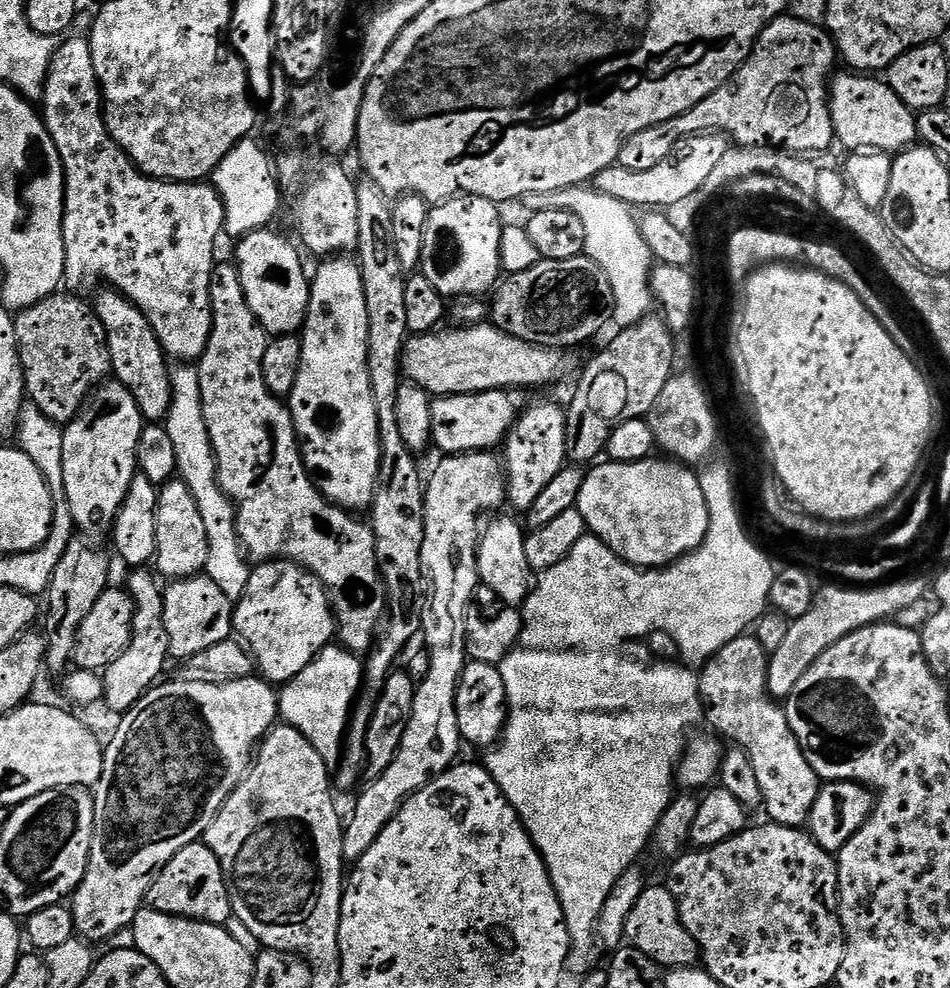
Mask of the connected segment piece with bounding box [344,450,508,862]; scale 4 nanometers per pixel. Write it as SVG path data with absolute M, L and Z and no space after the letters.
M485 450L483 452L462 452L459 454L448 454L443 457L444 461L437 466L432 472L432 477L429 475L426 480L426 487L424 489L424 513L426 514L426 538L422 538L422 566L424 567L424 574L427 583L432 583L432 624L425 623L422 628L422 640L426 645L426 651L430 658L430 670L417 683L416 697L414 698L414 710L410 714L410 722L406 726L406 734L402 734L402 746L398 746L398 754L394 758L394 762L390 762L390 766L383 772L382 775L371 779L370 783L364 790L364 793L356 800L356 805L352 808L352 817L347 817L346 827L344 830L344 858L345 861L355 862L362 858L362 854L366 854L366 850L370 850L370 846L374 846L374 842L378 838L378 834L382 834L382 830L386 830L386 826L398 814L398 810L405 804L408 799L415 795L416 792L422 790L424 786L429 784L436 776L441 776L447 768L451 768L453 764L457 763L456 756L462 749L462 741L460 739L460 731L458 730L458 714L456 713L456 691L460 685L460 679L464 673L465 664L469 663L470 657L468 654L468 647L466 646L466 622L468 621L468 607L472 605L473 600L476 599L476 589L481 587L480 571L478 570L478 558L476 551L480 549L480 541L482 539L482 523L480 524L480 515L483 512L492 512L495 508L500 508L506 504L508 500L508 473L506 465L495 451Z

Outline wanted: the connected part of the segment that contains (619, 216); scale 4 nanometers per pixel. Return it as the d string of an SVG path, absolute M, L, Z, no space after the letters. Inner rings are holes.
M591 186L539 192L537 196L527 197L526 204L529 204L529 209L532 210L570 210L578 214L578 218L582 218L582 226L586 229L584 251L600 267L602 274L606 274L606 279L614 290L616 305L612 311L612 320L617 329L628 328L653 311L652 251L646 244L646 238L642 238L640 233L637 213L629 205L622 203L618 198L609 198L607 194L602 194Z

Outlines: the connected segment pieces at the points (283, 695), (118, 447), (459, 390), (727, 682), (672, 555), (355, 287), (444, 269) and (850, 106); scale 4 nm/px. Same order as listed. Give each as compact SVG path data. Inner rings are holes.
M329 646L316 655L314 662L310 662L302 674L283 685L279 693L280 716L310 741L329 766L340 763L350 717L361 695L363 679L364 666L359 655L343 646Z
M112 378L101 384L100 387L85 400L84 407L81 408L80 413L64 428L64 437L62 438L62 482L66 486L66 502L70 502L70 514L72 515L73 525L75 525L81 533L92 534L88 532L100 532L103 528L105 531L111 529L112 525L115 524L116 516L120 513L122 502L130 490L130 482L138 475L136 451L138 450L138 438L142 434L145 423L144 415L140 413L140 407L134 398L134 394L130 394L130 390L126 390L126 386L122 386L115 378Z
M476 322L471 326L462 326L464 328L454 332L444 332L445 330L437 330L431 334L412 334L409 335L408 341L404 344L404 358L402 361L402 372L411 383L422 386L433 397L439 398L442 396L461 396L462 394L470 394L471 392L493 392L496 388L505 390L517 390L516 388L544 388L547 384L552 384L555 380L560 380L568 372L568 360L563 351L558 348L547 348L546 346L538 346L530 342L522 342L522 338L514 338L510 334L506 334L497 328L491 322Z
M745 634L726 642L726 646L722 646L722 650L714 653L700 670L702 712L706 717L706 724L708 720L710 727L717 728L712 730L721 737L733 736L736 739L733 741L750 754L750 762L754 762L754 775L762 786L764 795L762 808L763 811L768 811L767 819L773 824L781 824L787 828L803 829L820 793L822 781L804 756L798 738L790 730L790 722L783 707L768 695L769 659L770 653L764 649L762 642L756 640L755 635Z
M649 458L633 464L600 462L584 477L576 507L584 518L585 529L597 536L614 554L635 568L665 568L699 548L708 533L710 514L700 477L691 467L672 458Z
M328 258L310 280L308 317L302 329L302 366L298 382L286 403L292 412L296 435L300 437L304 464L312 473L321 494L341 508L371 509L376 486L380 482L380 435L378 410L370 386L368 369L368 315L360 265L352 258Z
M461 194L429 211L419 271L445 298L476 298L479 292L491 293L497 287L502 276L500 247L505 225L500 224L496 208L495 200Z
M868 74L833 75L830 80L832 130L838 144L852 154L865 150L899 154L917 143L917 113L890 90L887 82ZM880 79L880 80L876 80Z

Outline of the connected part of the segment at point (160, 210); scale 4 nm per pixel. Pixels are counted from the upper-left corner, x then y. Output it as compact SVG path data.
M72 34L63 41L65 44L61 43L57 47L54 58L52 59L52 65L48 71L48 77L46 78L46 86L44 87L44 99L42 101L42 119L46 127L48 127L48 133L50 138L54 138L54 146L58 146L58 154L62 158L62 166L64 167L64 282L63 287L67 289L69 293L80 294L83 293L83 288L95 289L97 286L95 284L100 284L105 280L107 287L109 289L118 291L122 293L127 300L134 302L134 306L138 306L138 310L142 310L142 314L146 314L146 318L150 322L150 326L154 326L154 334L158 334L158 342L163 346L165 353L173 361L176 362L196 362L199 361L200 355L206 350L208 345L208 339L212 333L212 303L210 302L210 282L212 281L212 270L214 267L214 261L217 259L216 256L216 239L221 238L224 229L224 204L223 198L220 197L219 193L216 192L215 188L211 183L208 182L177 182L174 180L158 180L155 176L145 176L139 168L136 167L136 163L127 156L127 154L120 149L118 142L114 142L114 138L108 132L108 127L104 121L104 101L100 94L100 83L96 77L96 71L94 70L94 62L92 61L92 45L87 39L84 40L77 34Z

